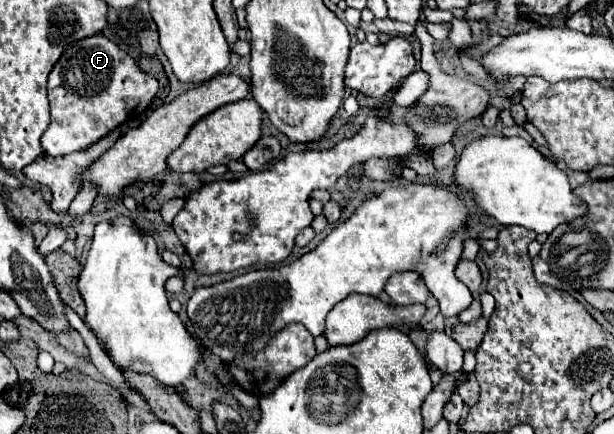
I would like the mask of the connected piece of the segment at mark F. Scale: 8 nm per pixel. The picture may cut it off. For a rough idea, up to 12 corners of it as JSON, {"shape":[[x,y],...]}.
{"shape":[[103,34],[49,74],[43,152],[85,150],[145,112],[157,80]]}

